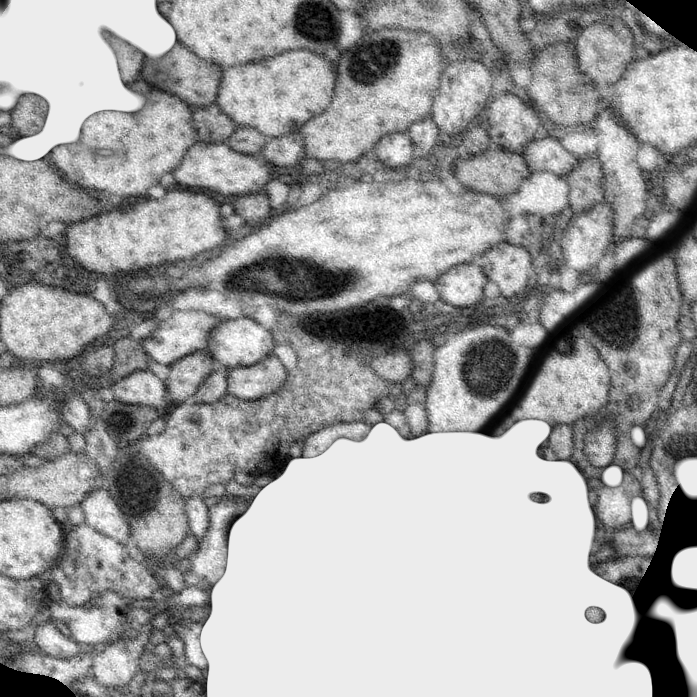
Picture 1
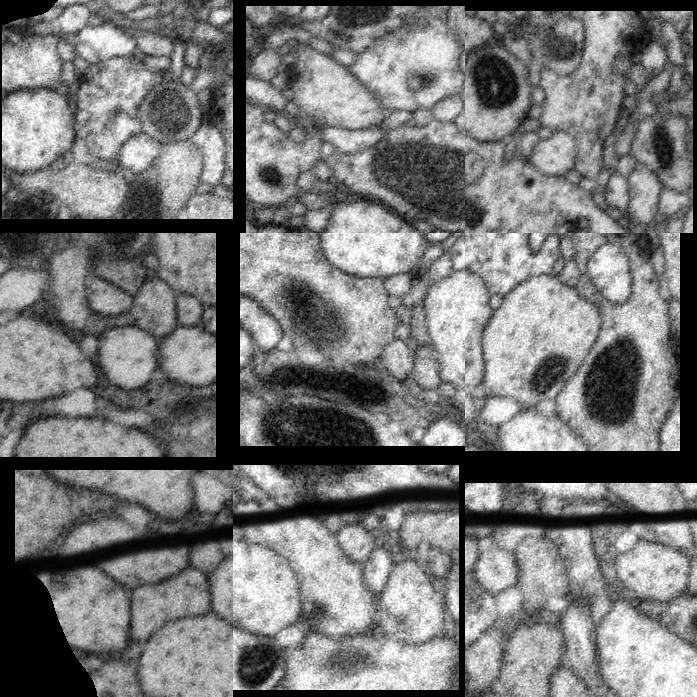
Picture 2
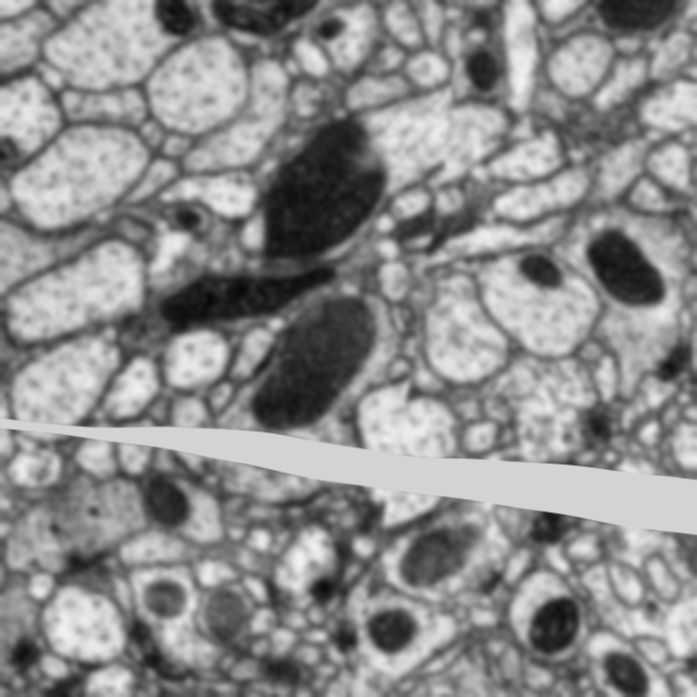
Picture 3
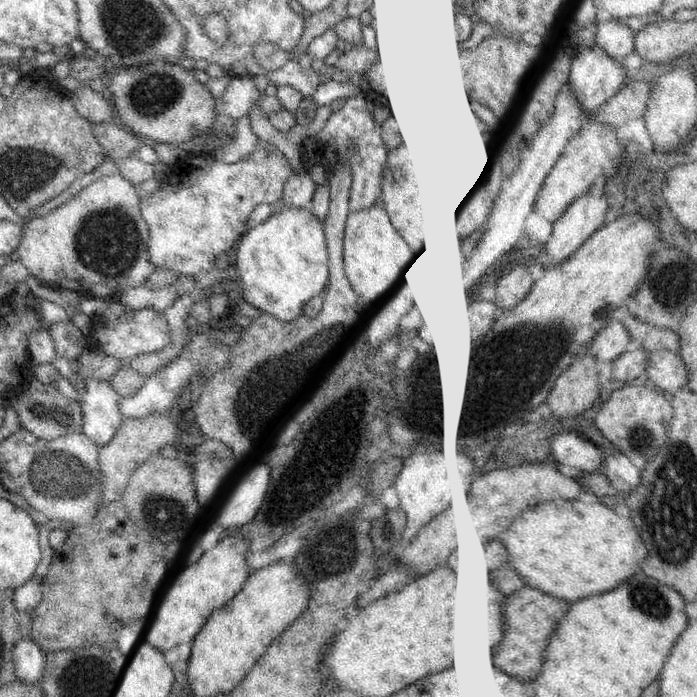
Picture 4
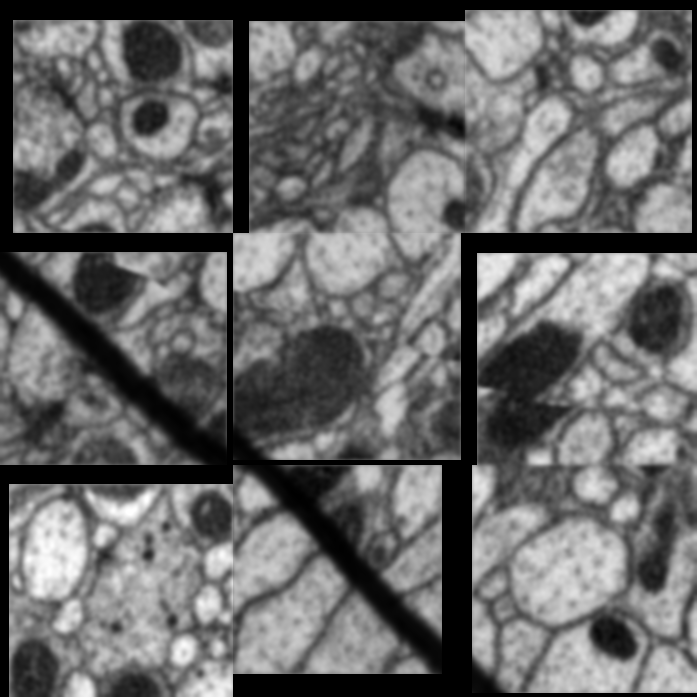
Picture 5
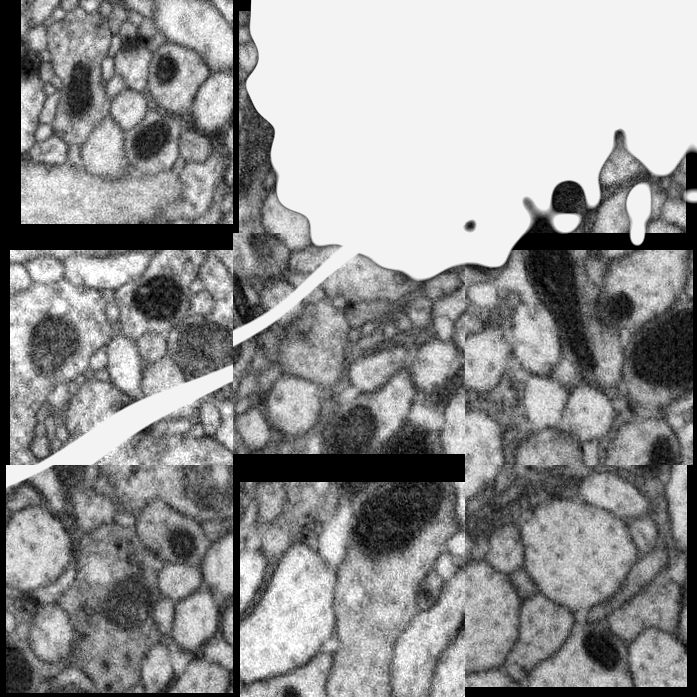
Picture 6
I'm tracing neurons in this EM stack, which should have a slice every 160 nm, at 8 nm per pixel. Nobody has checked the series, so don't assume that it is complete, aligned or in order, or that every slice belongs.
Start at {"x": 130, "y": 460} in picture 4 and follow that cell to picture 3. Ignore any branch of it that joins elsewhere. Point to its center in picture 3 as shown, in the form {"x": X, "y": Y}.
{"x": 152, "y": 546}

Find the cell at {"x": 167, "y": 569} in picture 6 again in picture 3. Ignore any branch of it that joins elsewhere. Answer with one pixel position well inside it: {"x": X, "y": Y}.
{"x": 133, "y": 455}

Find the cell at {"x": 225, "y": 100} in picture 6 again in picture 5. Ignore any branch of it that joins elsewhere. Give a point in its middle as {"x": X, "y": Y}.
{"x": 212, "y": 131}

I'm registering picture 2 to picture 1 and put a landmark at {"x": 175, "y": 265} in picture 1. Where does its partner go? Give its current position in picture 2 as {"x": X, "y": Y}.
{"x": 142, "y": 429}

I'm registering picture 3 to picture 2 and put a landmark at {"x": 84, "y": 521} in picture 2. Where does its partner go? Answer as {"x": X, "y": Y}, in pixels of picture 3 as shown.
{"x": 44, "y": 244}

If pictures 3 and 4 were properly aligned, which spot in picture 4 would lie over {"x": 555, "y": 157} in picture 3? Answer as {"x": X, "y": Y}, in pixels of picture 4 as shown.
{"x": 599, "y": 183}

